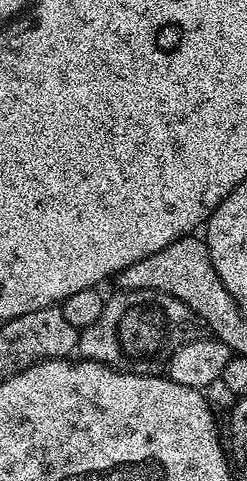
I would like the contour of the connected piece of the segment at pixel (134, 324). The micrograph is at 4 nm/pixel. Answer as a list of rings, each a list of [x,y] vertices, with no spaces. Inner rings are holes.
[[[153,288],[125,292],[116,290],[104,301],[104,309],[94,326],[80,332],[78,352],[85,360],[93,360],[99,364],[108,364],[119,372],[137,372],[139,376],[155,376],[167,365],[168,359],[178,350],[178,346],[186,346],[186,342],[201,339],[202,325],[196,315],[178,298],[165,292],[155,292]]]

